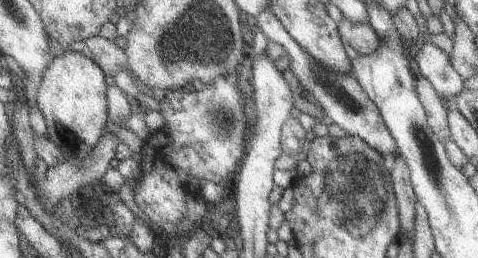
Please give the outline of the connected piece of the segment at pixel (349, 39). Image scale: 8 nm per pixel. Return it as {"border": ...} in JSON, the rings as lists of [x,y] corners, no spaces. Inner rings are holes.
{"border":[[[343,18],[337,23],[337,33],[345,47],[353,47],[357,53],[363,55],[375,51],[379,47],[379,35],[375,29],[366,23],[351,23]]]}

